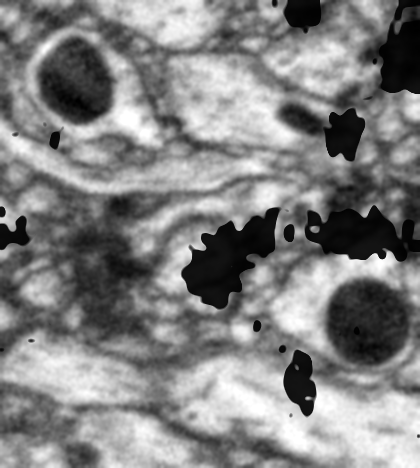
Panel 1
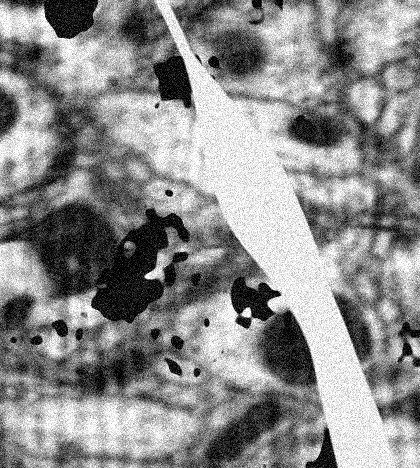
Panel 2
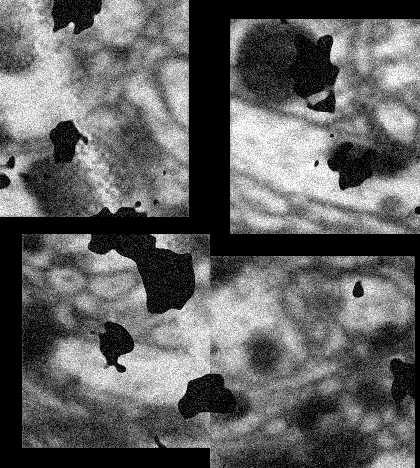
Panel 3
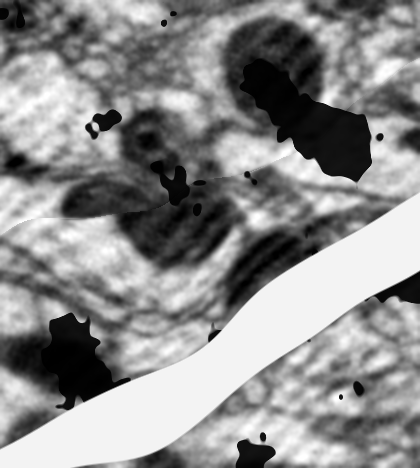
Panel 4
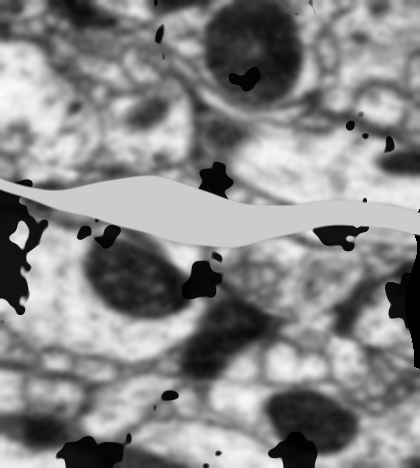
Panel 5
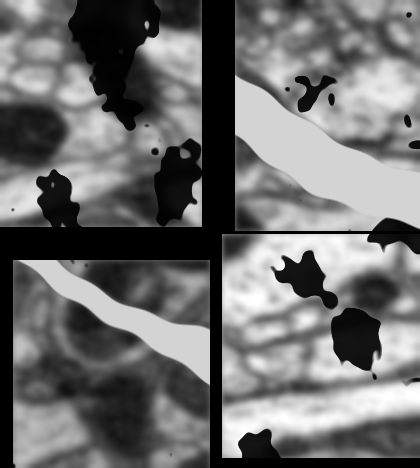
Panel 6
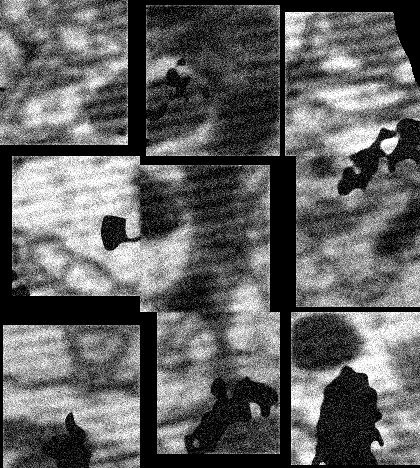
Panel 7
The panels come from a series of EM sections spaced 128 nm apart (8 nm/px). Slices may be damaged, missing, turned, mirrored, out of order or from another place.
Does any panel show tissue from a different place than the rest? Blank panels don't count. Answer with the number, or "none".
none

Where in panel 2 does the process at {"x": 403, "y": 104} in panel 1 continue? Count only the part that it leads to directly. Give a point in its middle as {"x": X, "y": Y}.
{"x": 265, "y": 50}

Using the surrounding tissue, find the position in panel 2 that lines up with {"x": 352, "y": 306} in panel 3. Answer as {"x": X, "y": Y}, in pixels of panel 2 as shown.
{"x": 407, "y": 276}

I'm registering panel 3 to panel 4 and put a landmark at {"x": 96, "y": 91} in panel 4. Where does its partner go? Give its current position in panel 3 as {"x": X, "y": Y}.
{"x": 62, "y": 49}

